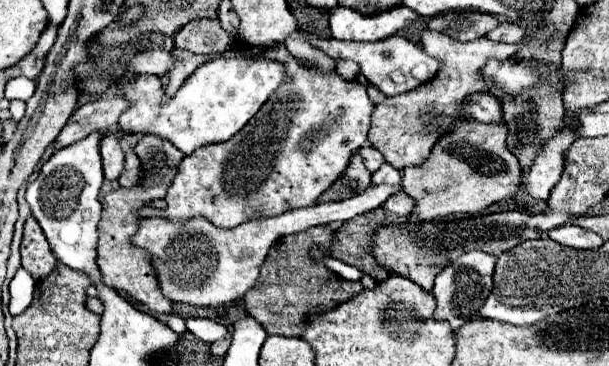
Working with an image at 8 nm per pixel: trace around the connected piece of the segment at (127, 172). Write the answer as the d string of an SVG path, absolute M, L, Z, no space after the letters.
M129 149L125 169L119 177L119 185L121 187L135 187L135 185L139 185L139 181L141 181L141 163L139 163L139 157L135 155L135 151Z

